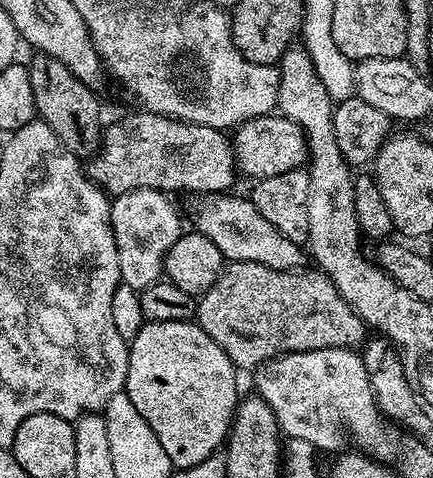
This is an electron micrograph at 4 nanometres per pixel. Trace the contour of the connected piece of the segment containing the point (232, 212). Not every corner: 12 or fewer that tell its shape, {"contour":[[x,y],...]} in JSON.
{"contour":[[208,196],[195,233],[225,260],[275,270],[305,265],[247,197]]}

